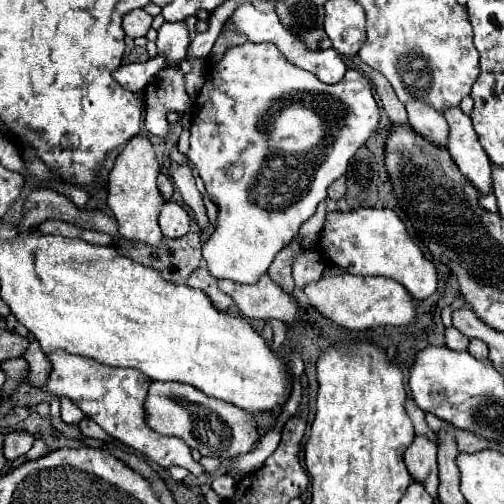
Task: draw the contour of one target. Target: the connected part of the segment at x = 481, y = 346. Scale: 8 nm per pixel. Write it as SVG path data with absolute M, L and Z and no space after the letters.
M471 339L467 351L469 351L475 359L487 359L487 347L485 347L485 343L479 341L479 339Z

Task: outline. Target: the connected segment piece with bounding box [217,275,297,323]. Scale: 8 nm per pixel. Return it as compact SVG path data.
M261 275L261 279L253 285L233 283L229 279L221 279L217 285L223 293L233 297L239 311L249 319L279 319L285 323L295 319L295 299L287 295L277 283L273 283L269 275Z

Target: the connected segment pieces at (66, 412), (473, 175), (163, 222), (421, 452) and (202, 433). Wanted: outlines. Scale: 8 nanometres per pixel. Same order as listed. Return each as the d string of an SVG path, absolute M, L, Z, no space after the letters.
M59 397L61 399L61 419L65 421L65 423L79 423L85 415L83 415L83 411L71 401L71 399L67 399L67 397Z
M449 107L443 111L449 123L449 153L459 165L461 173L483 193L491 193L491 165L485 149L481 147L477 133L471 125L471 117L461 111L461 107Z
M165 201L159 213L159 225L165 237L183 237L191 229L191 215L185 207L173 201Z
M417 435L415 441L405 451L405 465L417 483L429 489L429 495L437 499L439 477L437 477L437 447L427 439Z
M153 381L145 401L145 413L153 431L181 437L191 449L197 449L207 457L219 457L221 461L251 451L259 439L255 423L243 409L227 401L207 397L199 389L179 381Z

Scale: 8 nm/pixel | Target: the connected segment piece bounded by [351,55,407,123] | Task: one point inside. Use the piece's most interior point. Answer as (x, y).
(395, 110)

